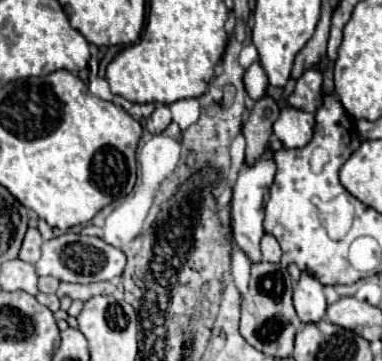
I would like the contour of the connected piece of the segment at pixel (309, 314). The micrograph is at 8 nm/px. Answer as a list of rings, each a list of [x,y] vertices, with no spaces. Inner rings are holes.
[[[305,274],[301,276],[295,294],[293,294],[293,304],[295,310],[301,318],[301,322],[309,324],[309,322],[319,322],[325,318],[325,294],[323,294],[323,284],[319,280],[315,280],[313,276]]]

